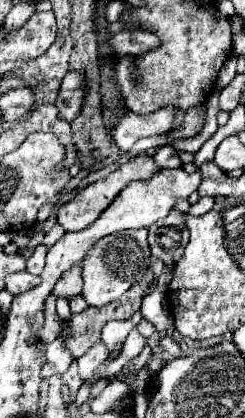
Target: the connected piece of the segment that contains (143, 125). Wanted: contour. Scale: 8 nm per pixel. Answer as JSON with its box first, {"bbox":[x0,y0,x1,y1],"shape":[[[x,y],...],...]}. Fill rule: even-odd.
{"bbox":[114,106,176,152],"shape":[[[166,106],[150,116],[124,112],[124,116],[118,120],[114,128],[114,142],[118,144],[120,150],[128,152],[140,138],[170,132],[174,128],[174,118],[176,118],[176,106]]]}

